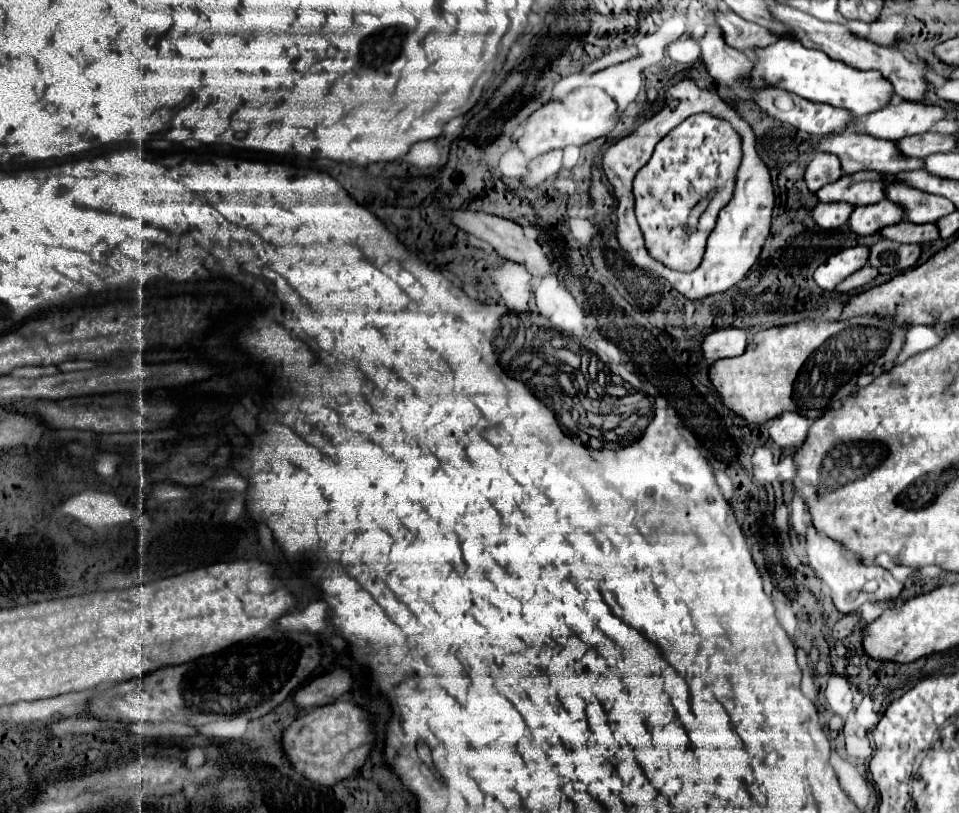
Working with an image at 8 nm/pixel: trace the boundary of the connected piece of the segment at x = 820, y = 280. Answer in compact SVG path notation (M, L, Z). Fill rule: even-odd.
M856 245L856 247L844 249L840 253L832 255L826 263L822 263L816 269L814 281L824 291L834 291L836 283L844 281L848 275L852 275L854 271L858 271L860 267L864 267L866 259L868 259L868 247Z

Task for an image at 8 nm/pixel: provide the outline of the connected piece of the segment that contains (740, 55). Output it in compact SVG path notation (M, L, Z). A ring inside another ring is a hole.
M718 25L708 27L702 37L694 35L692 39L702 49L702 61L706 65L708 75L714 77L718 83L724 83L730 87L736 75L742 75L744 71L748 71L748 67L752 67L752 61L744 51L724 43L722 31Z

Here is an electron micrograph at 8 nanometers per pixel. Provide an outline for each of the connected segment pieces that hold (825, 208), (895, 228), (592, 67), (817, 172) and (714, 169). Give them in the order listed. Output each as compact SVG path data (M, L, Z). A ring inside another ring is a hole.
M818 203L810 217L820 229L836 229L842 227L848 221L848 215L854 207L848 207L848 203Z
M896 223L888 225L880 231L882 239L888 241L898 241L898 243L928 243L938 239L938 231L934 223L924 223L924 225L914 225L914 223Z
M618 47L618 49L612 49L612 51L606 51L602 57L598 57L596 61L592 61L590 65L586 65L580 75L592 75L596 71L602 71L606 67L612 67L612 65L618 65L618 63L624 63L624 61L630 61L638 55L636 47Z
M814 155L812 163L806 167L804 181L812 193L822 189L828 183L834 183L842 177L840 163L832 155Z
M708 113L688 117L656 145L652 159L634 179L636 217L646 247L654 259L676 271L692 271L700 265L716 217L732 195L740 159L742 149L738 133L726 121ZM700 203L704 203L704 211L700 213L692 233L688 233L690 213Z

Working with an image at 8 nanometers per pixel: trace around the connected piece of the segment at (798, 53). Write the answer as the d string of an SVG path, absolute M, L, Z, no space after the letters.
M780 37L774 45L764 49L754 47L752 55L754 55L754 67L742 79L742 89L750 93L756 93L764 87L778 87L788 93L800 95L804 99L848 109L854 117L878 111L894 95L892 85L878 71L860 71L848 67L846 63L830 59L828 55L824 55L824 51L806 49L798 41L786 37Z

